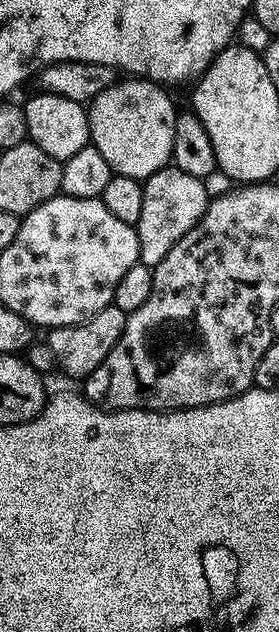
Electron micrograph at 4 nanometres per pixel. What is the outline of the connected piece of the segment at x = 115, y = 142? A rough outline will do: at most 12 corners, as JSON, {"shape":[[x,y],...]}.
{"shape":[[127,77],[87,107],[90,146],[116,175],[172,162],[175,103]]}

